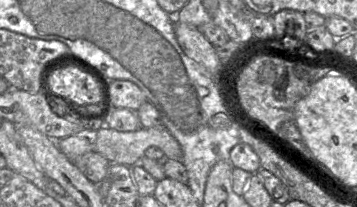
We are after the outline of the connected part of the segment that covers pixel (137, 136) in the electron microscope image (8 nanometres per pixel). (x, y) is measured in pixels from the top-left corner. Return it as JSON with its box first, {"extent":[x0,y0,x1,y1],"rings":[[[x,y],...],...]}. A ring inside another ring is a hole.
{"extent":[92,125,182,167],"rings":[[[104,125],[92,134],[92,140],[93,149],[111,164],[132,167],[145,157],[145,151],[151,146],[160,148],[165,159],[182,160],[181,146],[165,126],[120,132]]]}

